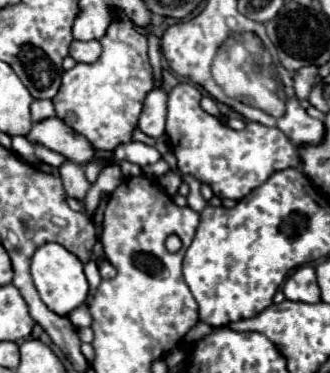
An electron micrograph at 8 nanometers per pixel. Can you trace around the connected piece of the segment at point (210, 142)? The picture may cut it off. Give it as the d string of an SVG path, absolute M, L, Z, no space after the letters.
M177 84L169 92L167 100L165 132L169 134L181 174L191 174L199 182L209 184L213 194L219 198L241 200L251 190L261 186L271 174L301 166L298 147L293 146L281 130L259 122L247 122L239 132L231 130L219 118L203 112L199 100L201 92L193 84Z

